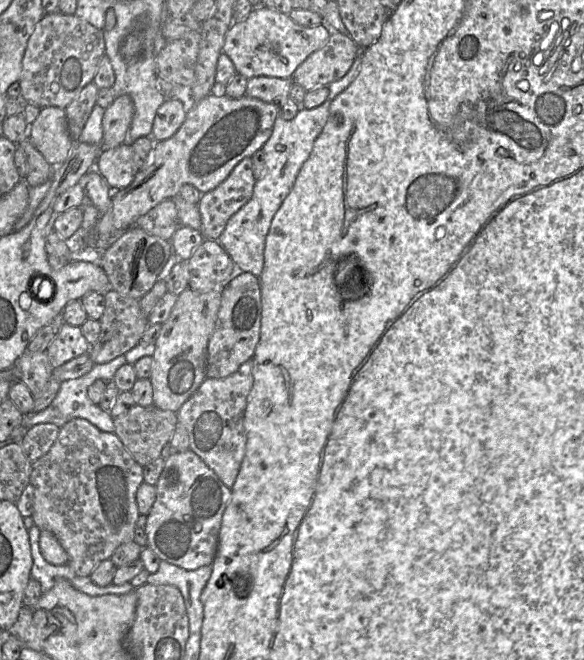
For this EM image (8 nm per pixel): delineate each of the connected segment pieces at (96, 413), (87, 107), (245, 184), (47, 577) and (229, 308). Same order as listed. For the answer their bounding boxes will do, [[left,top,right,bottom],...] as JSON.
[[22,355,127,433],[65,82,98,141],[198,157,256,240],[29,524,75,594],[206,272,262,378]]

